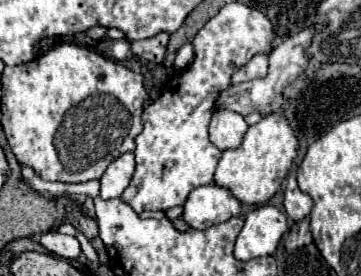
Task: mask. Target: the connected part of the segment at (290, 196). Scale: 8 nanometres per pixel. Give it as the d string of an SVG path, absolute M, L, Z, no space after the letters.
M292 170L288 174L288 180L286 180L286 190L284 190L284 208L286 208L286 214L292 218L292 220L302 220L310 214L312 210L312 198L304 192L300 192L298 184L296 184L296 170Z

